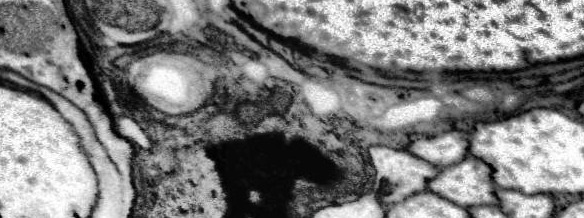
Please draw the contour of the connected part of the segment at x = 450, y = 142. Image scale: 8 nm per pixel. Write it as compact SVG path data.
M446 131L436 137L416 139L408 147L408 151L436 167L450 167L468 157L468 147L470 147L470 141L466 133Z

